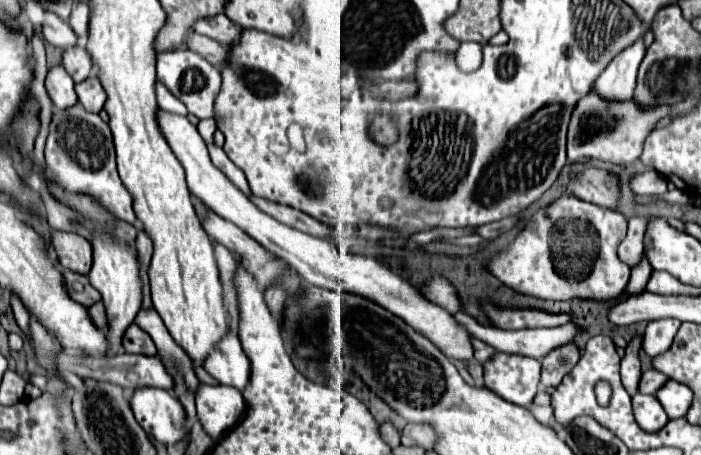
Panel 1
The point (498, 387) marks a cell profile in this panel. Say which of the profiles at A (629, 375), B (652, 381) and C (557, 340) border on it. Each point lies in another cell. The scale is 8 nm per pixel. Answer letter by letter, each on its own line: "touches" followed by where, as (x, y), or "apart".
A: apart
B: apart
C: touches (520, 355)

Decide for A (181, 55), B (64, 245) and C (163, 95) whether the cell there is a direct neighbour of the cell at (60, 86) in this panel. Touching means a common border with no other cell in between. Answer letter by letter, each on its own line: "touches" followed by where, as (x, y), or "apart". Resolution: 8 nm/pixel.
A: apart
B: apart
C: apart

